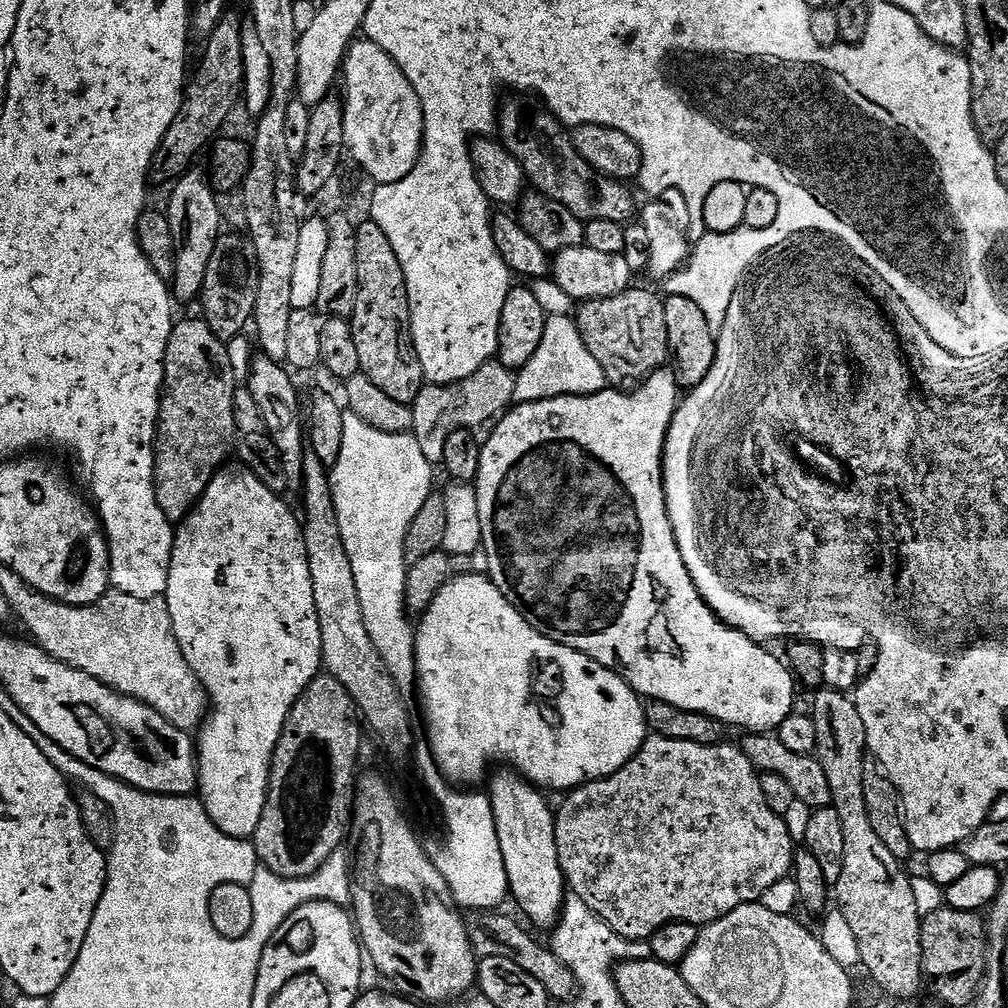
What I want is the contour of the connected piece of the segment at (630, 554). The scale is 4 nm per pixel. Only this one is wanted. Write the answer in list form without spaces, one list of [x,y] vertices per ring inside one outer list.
[[[668,366],[659,368],[633,388],[636,389],[632,393],[605,390],[589,396],[559,396],[529,404],[516,404],[495,421],[496,429],[489,434],[488,441],[483,441],[482,462],[474,481],[478,518],[482,518],[482,547],[488,559],[487,575],[516,607],[518,614],[522,614],[530,626],[534,626],[534,630],[546,634],[546,638],[562,646],[570,646],[570,650],[578,650],[594,658],[594,662],[621,676],[641,697],[670,702],[670,706],[694,710],[698,714],[721,720],[725,726],[732,727],[733,724],[736,728],[748,728],[744,730],[752,734],[775,733],[797,707],[798,684],[789,665],[780,656],[778,658],[774,653],[767,652],[763,643],[751,640],[746,634],[724,624],[710,610],[710,606],[706,606],[690,578],[690,570],[686,570],[686,562],[682,562],[682,554],[670,526],[664,493],[664,443],[676,419],[676,405],[682,396],[682,389],[676,383],[676,373]]]

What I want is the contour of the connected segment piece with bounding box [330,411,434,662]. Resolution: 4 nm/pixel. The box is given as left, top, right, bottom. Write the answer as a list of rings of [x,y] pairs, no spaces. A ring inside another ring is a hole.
[[[345,411],[342,454],[338,454],[338,462],[330,470],[332,497],[338,514],[338,530],[342,530],[342,546],[346,546],[350,567],[354,569],[358,602],[362,602],[362,622],[366,622],[370,642],[374,642],[380,657],[389,662],[411,661],[416,655],[416,629],[406,602],[408,565],[404,563],[404,543],[406,530],[410,530],[410,522],[422,510],[422,502],[433,495],[432,472],[434,466],[422,454],[415,436],[374,430],[374,426],[366,426],[353,412]]]

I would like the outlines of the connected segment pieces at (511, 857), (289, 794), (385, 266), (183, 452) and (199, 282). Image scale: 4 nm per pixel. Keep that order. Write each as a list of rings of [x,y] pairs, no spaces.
[[[500,770],[496,777],[491,777],[492,785],[486,788],[486,794],[492,799],[494,822],[498,830],[498,846],[502,846],[502,862],[506,862],[506,878],[511,899],[537,924],[545,930],[551,929],[564,910],[566,885],[564,871],[558,858],[556,845],[556,817],[553,809],[548,809],[544,801],[545,793],[535,784],[529,784],[523,776],[512,770]]]
[[[327,674],[315,676],[290,710],[282,738],[278,738],[278,746],[274,750],[266,806],[254,837],[256,859],[261,865],[265,864],[268,872],[282,878],[306,878],[320,869],[334,853],[341,851],[343,844],[340,843],[344,836],[346,840],[356,803],[360,728],[362,732],[362,717],[346,686],[342,686],[338,678]]]
[[[371,218],[365,219],[356,230],[358,242],[358,306],[350,318],[354,330],[354,343],[358,346],[358,362],[360,371],[378,390],[383,390],[389,398],[403,404],[413,404],[425,386],[422,362],[418,362],[418,350],[414,346],[412,327],[410,326],[410,302],[406,294],[406,278],[402,274],[402,266],[398,266],[398,254],[394,254],[394,246],[390,246],[390,238]]]
[[[203,318],[173,323],[164,359],[160,420],[156,423],[156,497],[162,514],[173,522],[192,513],[236,446],[234,398],[238,381],[228,348]]]
[[[199,170],[186,173],[175,181],[172,197],[168,200],[166,215],[174,230],[176,243],[176,269],[170,282],[170,291],[177,301],[192,300],[201,295],[206,282],[206,270],[210,266],[210,254],[214,254],[220,240],[220,204],[217,193],[213,192],[207,175]]]

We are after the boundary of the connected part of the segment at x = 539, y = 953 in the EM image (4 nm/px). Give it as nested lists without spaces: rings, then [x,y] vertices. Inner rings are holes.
[[[484,910],[473,915],[476,916],[473,920],[467,921],[470,942],[477,957],[510,958],[510,962],[514,962],[514,966],[522,966],[522,970],[526,970],[526,974],[530,974],[530,978],[542,982],[546,994],[553,1001],[567,1002],[573,999],[578,989],[570,966],[566,966],[566,962],[562,962],[562,958],[553,954],[547,943],[539,944],[518,921],[511,920],[508,916],[499,916],[500,914],[496,910]]]

